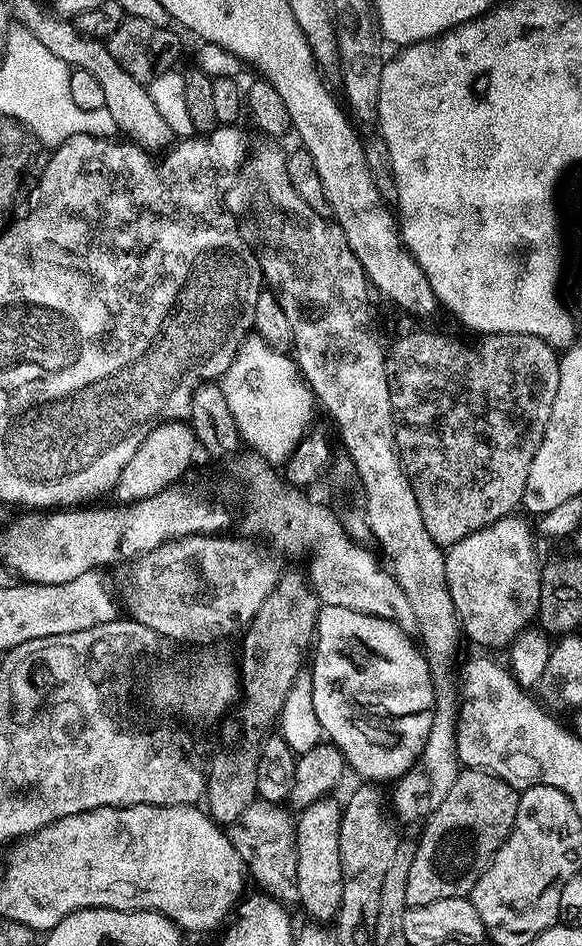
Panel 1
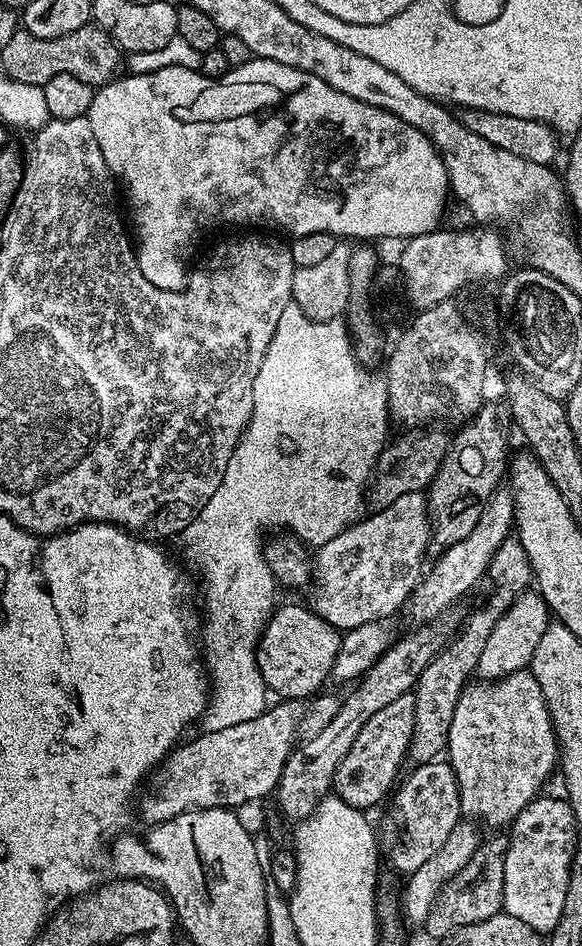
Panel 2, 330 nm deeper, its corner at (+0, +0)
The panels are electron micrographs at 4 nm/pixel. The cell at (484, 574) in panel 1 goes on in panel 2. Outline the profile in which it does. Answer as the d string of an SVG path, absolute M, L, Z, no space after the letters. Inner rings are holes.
M531 671L512 672L500 680L472 682L464 687L458 706L454 706L454 718L450 718L446 760L456 775L460 815L469 821L481 825L511 825L516 815L541 795L543 788L540 787L547 782L548 775L558 768L558 741L548 704Z

